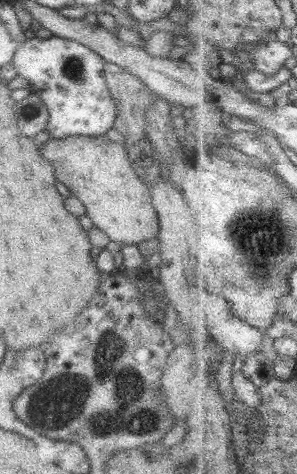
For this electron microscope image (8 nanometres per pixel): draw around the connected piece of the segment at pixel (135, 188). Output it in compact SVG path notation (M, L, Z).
M76 135L50 139L44 144L38 144L38 150L40 150L42 158L52 162L56 180L62 182L70 190L70 194L76 196L84 204L86 216L92 220L92 224L96 228L100 228L106 234L106 237L114 243L136 245L142 241L152 240L157 237L158 220L156 212L152 204L150 204L148 188L140 182L136 172L130 168L126 150L122 146L124 144L110 141L105 135Z

